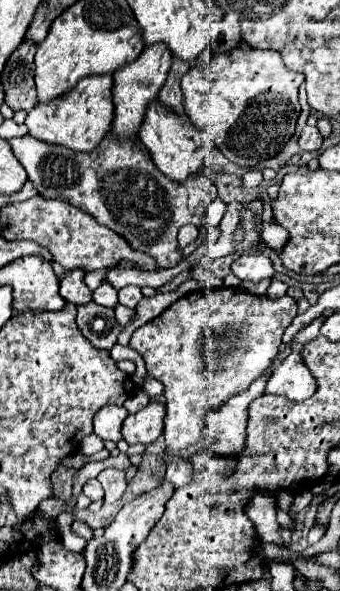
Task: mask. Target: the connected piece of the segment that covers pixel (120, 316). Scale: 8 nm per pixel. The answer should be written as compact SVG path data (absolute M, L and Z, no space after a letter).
M117 305L115 307L115 313L117 313L117 321L119 321L119 325L125 329L131 321L133 321L133 317L135 317L135 309L127 309L127 307L123 307L123 305Z

